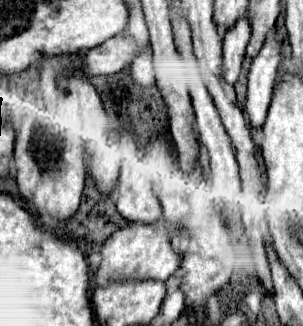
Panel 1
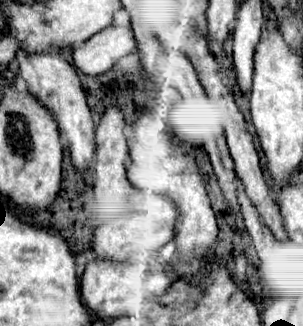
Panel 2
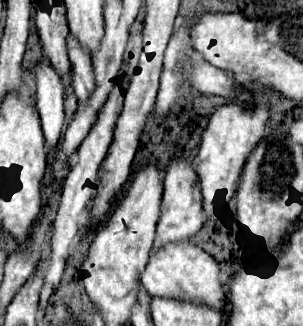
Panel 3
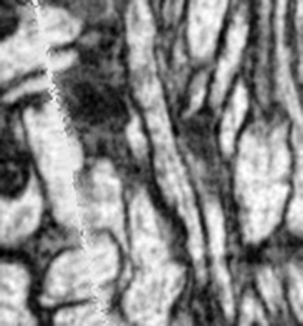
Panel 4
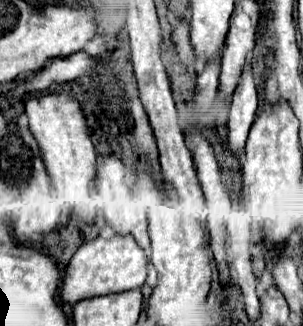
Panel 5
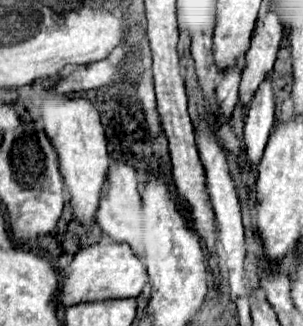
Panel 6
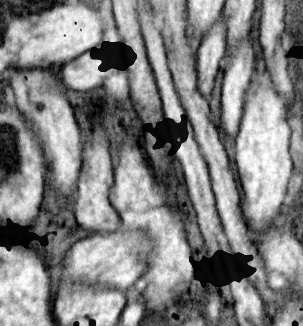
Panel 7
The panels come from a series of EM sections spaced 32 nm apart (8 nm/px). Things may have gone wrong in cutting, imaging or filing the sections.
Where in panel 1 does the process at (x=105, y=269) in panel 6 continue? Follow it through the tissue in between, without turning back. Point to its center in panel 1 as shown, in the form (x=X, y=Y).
(x=146, y=252)

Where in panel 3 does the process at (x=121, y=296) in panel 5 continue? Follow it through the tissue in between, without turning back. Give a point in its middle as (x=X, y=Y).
(x=192, y=325)

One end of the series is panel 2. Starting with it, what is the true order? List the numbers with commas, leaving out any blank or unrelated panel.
2, 7, 1, 3, 6, 5, 4

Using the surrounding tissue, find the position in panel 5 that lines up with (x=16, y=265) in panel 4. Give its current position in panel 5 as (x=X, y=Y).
(x=37, y=261)

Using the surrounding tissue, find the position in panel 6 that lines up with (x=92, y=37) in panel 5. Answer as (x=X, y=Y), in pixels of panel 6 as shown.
(x=113, y=46)

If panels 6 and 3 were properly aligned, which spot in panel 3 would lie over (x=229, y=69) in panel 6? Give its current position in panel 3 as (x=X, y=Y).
(x=85, y=61)

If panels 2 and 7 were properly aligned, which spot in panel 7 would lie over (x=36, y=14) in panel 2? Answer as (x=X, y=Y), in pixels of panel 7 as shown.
(x=30, y=26)

